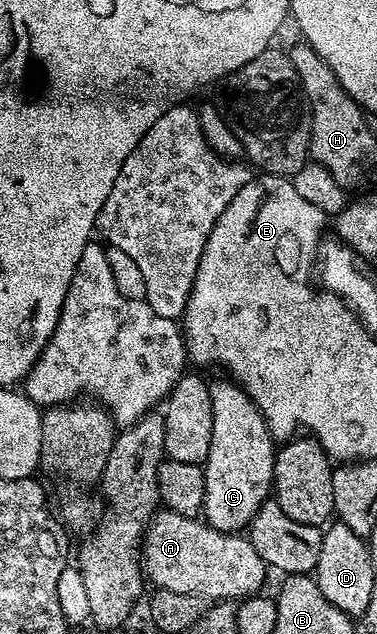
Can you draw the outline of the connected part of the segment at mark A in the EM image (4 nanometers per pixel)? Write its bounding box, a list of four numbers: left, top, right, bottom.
[142,509,270,601]

